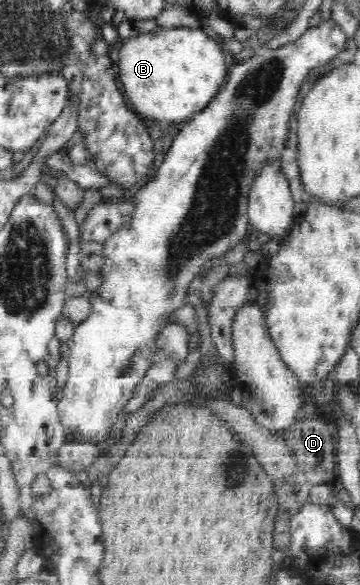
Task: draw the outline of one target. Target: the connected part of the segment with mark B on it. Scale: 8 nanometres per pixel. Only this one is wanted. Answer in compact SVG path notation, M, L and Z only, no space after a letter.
M158 26L156 31L129 38L123 43L119 50L120 75L118 77L124 85L125 95L128 95L134 111L140 113L140 117L148 123L157 119L182 121L202 111L210 101L213 101L229 73L225 61L226 56L221 50L222 42L218 41L210 30L203 27L162 28Z

